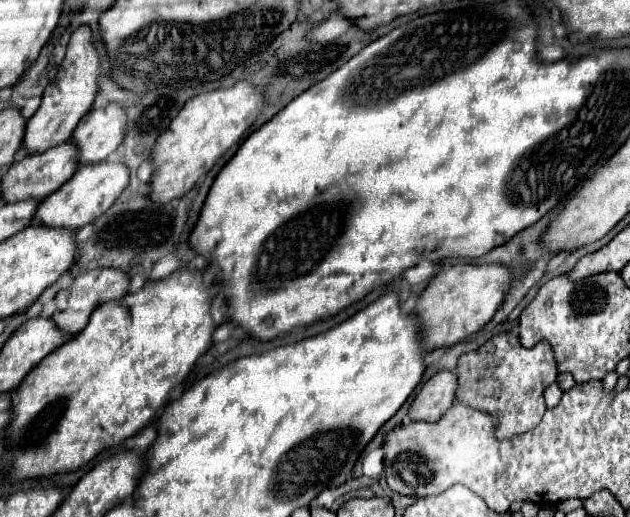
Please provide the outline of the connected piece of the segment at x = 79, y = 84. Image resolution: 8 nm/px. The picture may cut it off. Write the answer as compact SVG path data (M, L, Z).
M79 27L71 35L65 61L61 63L61 69L55 81L49 83L37 113L27 121L25 137L23 137L23 149L27 153L33 153L33 155L43 153L71 139L73 129L93 105L93 99L97 95L97 75L99 75L99 55L91 45L91 31L89 27Z

